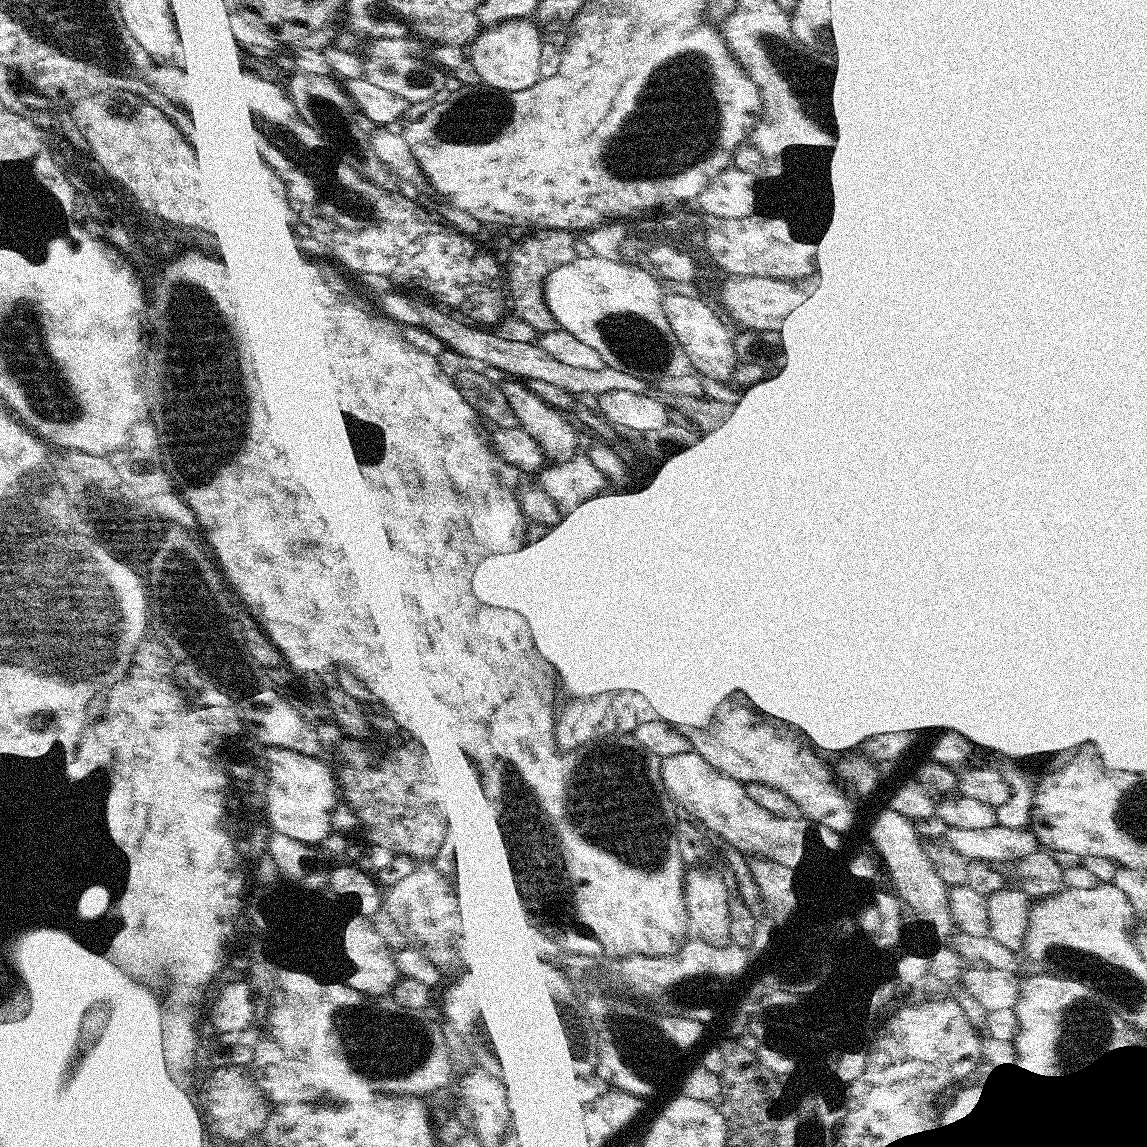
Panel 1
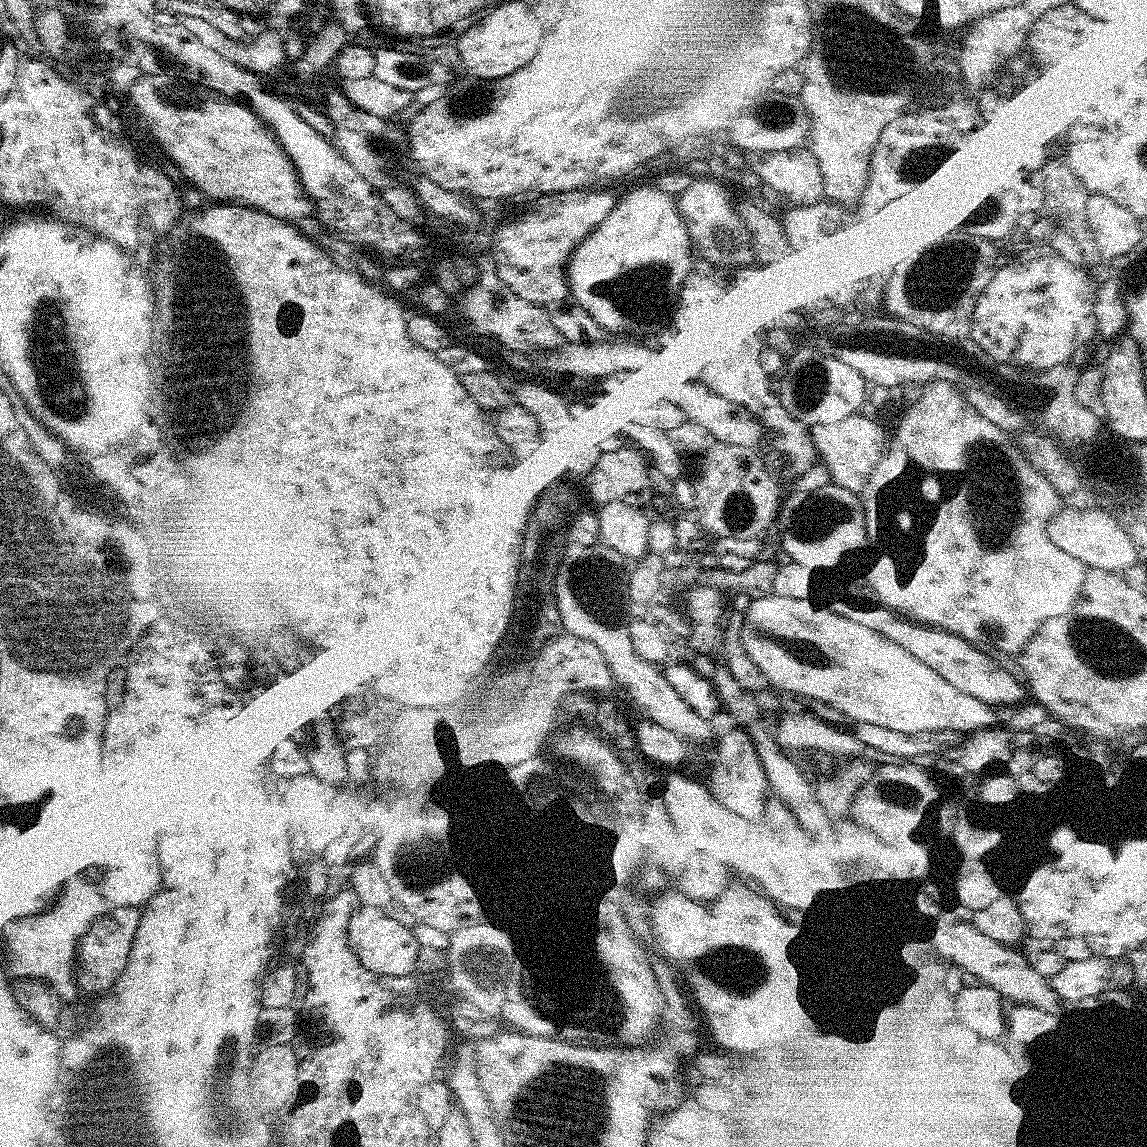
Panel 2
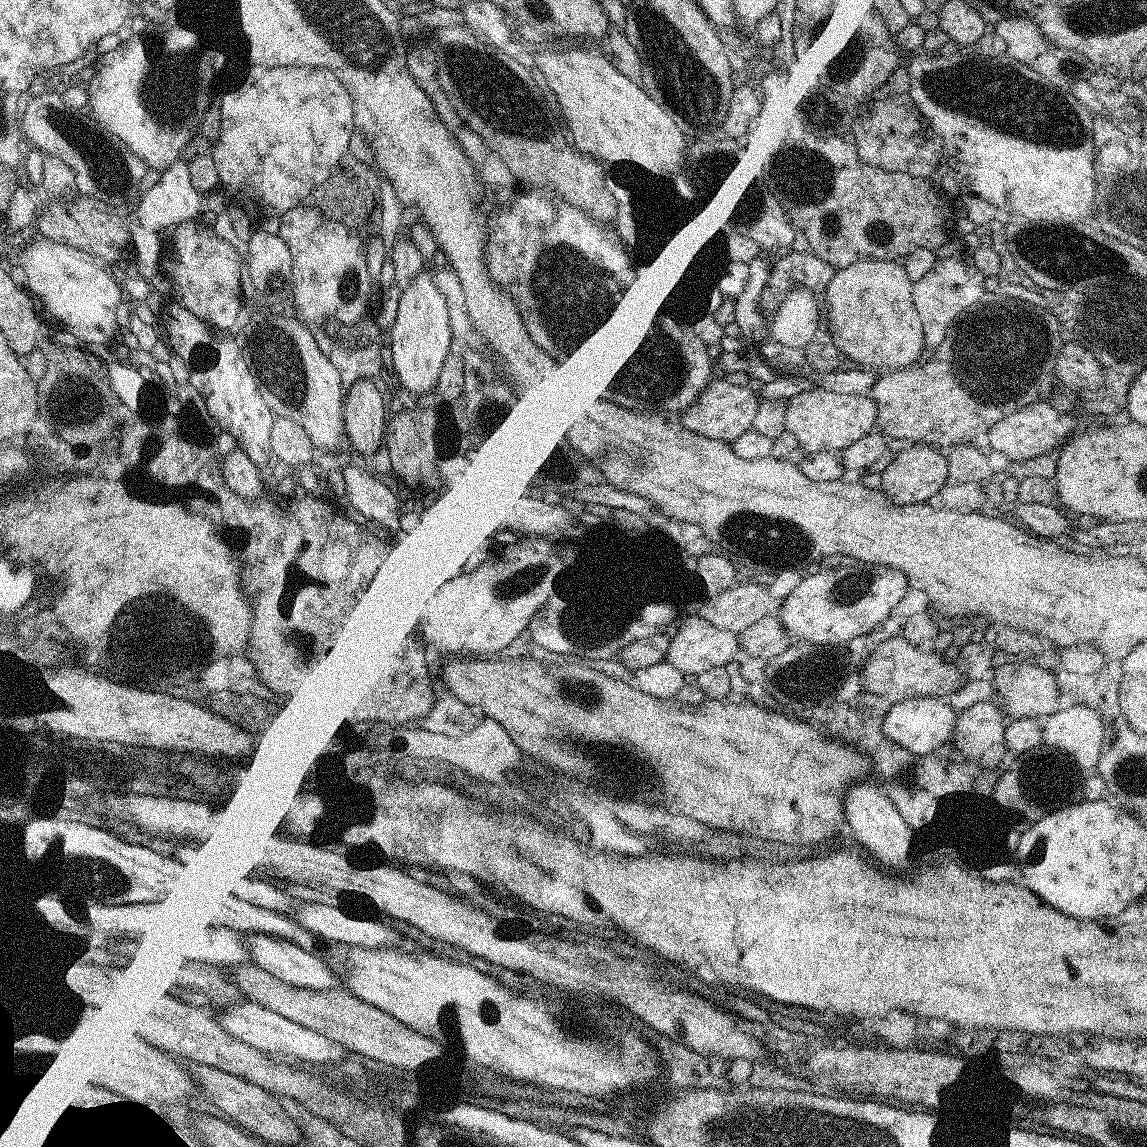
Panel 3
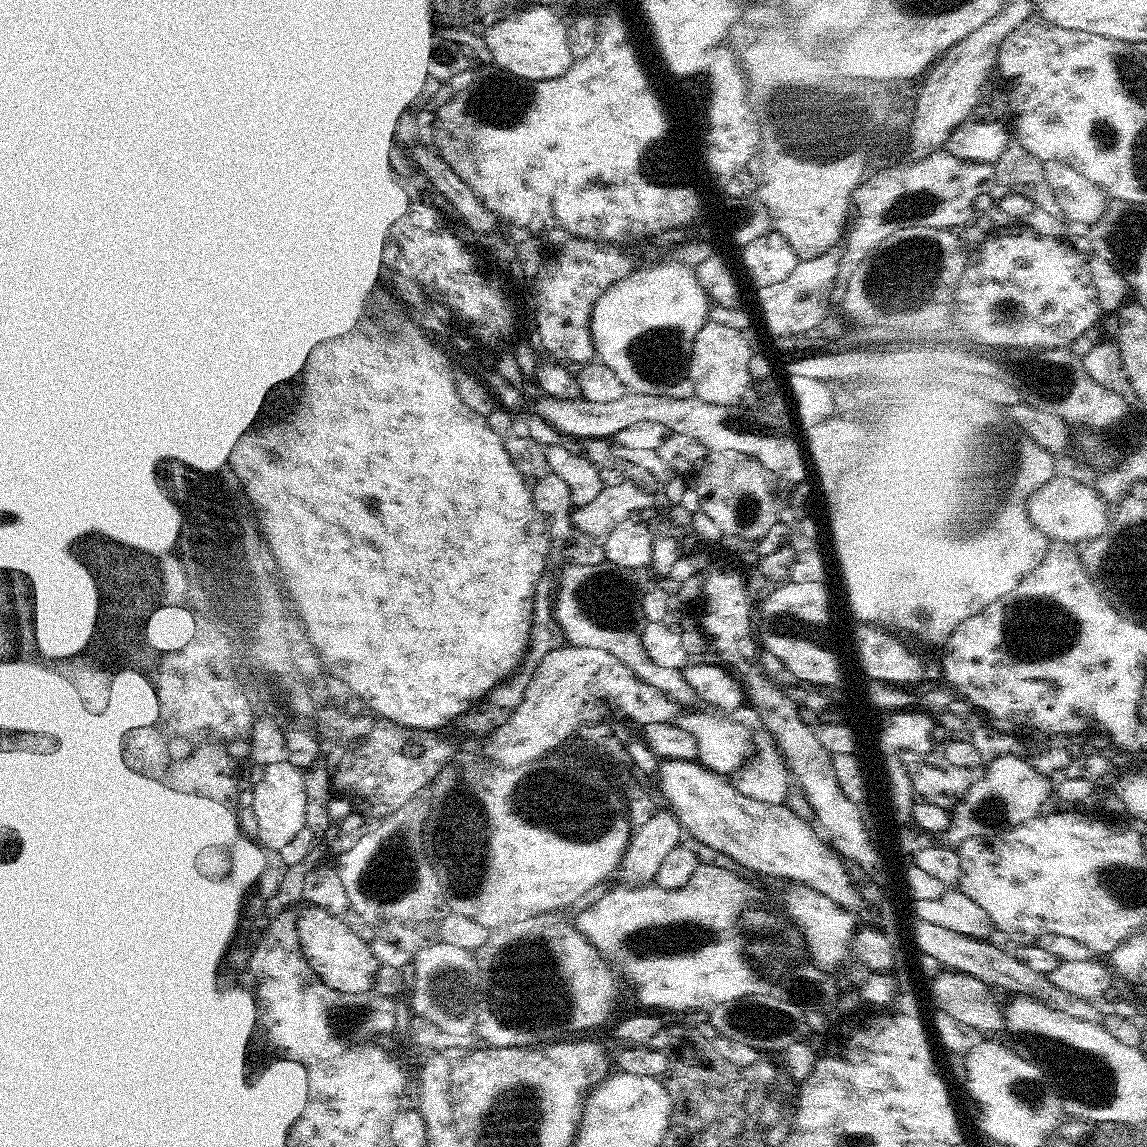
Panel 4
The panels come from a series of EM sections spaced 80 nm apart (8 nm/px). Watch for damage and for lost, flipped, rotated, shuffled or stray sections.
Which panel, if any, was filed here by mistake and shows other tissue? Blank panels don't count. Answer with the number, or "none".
3

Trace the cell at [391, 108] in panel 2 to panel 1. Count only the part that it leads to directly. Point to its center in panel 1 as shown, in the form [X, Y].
[382, 106]

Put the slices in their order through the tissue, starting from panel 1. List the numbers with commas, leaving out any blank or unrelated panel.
1, 4, 2

